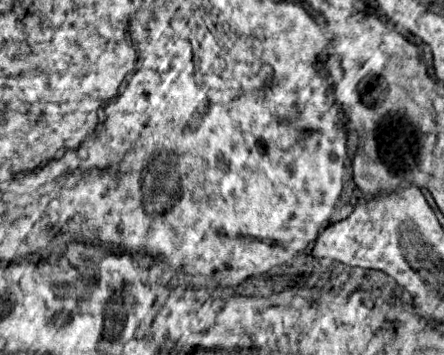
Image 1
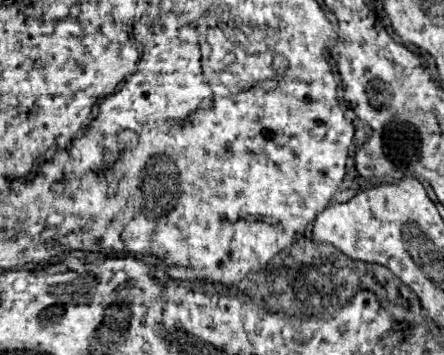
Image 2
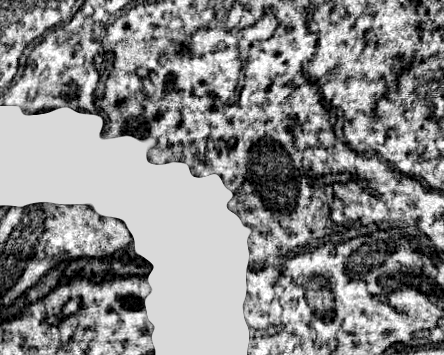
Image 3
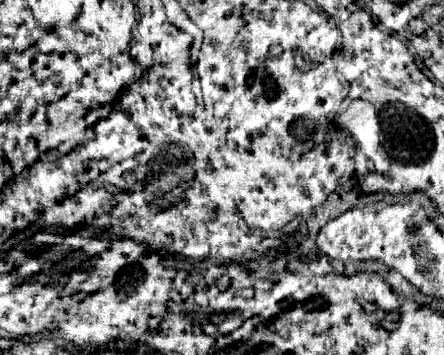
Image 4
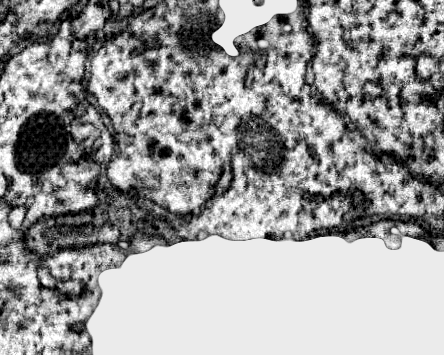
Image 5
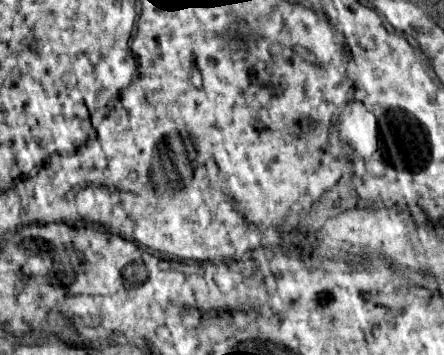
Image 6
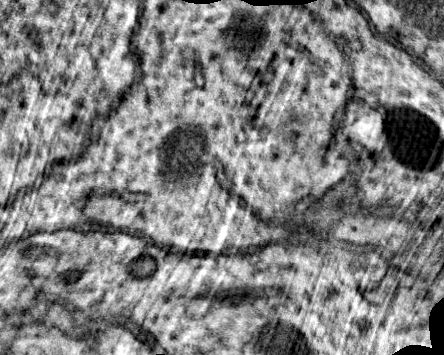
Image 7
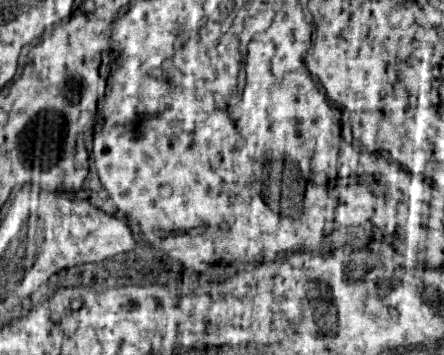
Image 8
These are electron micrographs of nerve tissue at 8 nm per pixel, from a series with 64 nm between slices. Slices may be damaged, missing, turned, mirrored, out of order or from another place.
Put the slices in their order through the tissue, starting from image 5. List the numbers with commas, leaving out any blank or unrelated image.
5, 7, 6, 4, 3, 8, 1, 2

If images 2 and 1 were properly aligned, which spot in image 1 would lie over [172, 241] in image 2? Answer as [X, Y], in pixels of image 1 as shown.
[167, 242]

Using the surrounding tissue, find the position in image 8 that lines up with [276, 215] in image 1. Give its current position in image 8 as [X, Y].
[168, 203]

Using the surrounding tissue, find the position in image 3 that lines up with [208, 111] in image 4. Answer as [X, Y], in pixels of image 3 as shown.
[229, 102]

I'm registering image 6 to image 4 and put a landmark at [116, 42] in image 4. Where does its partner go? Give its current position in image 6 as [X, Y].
[116, 39]

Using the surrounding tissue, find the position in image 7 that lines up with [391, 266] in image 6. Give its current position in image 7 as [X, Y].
[385, 266]

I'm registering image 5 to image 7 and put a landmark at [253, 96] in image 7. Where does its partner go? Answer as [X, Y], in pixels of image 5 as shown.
[189, 98]

